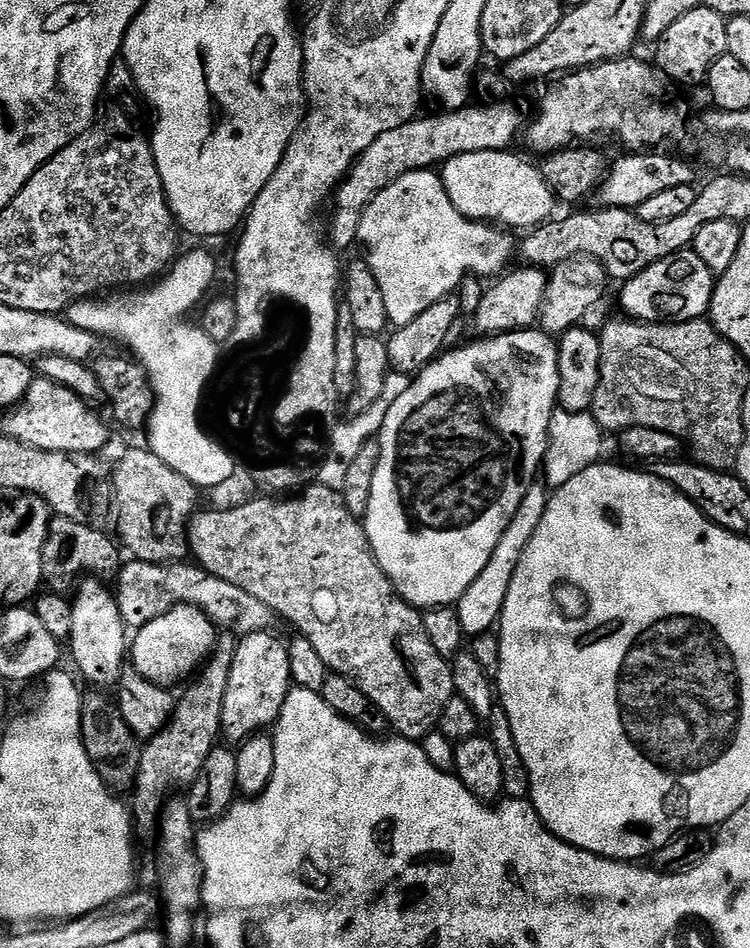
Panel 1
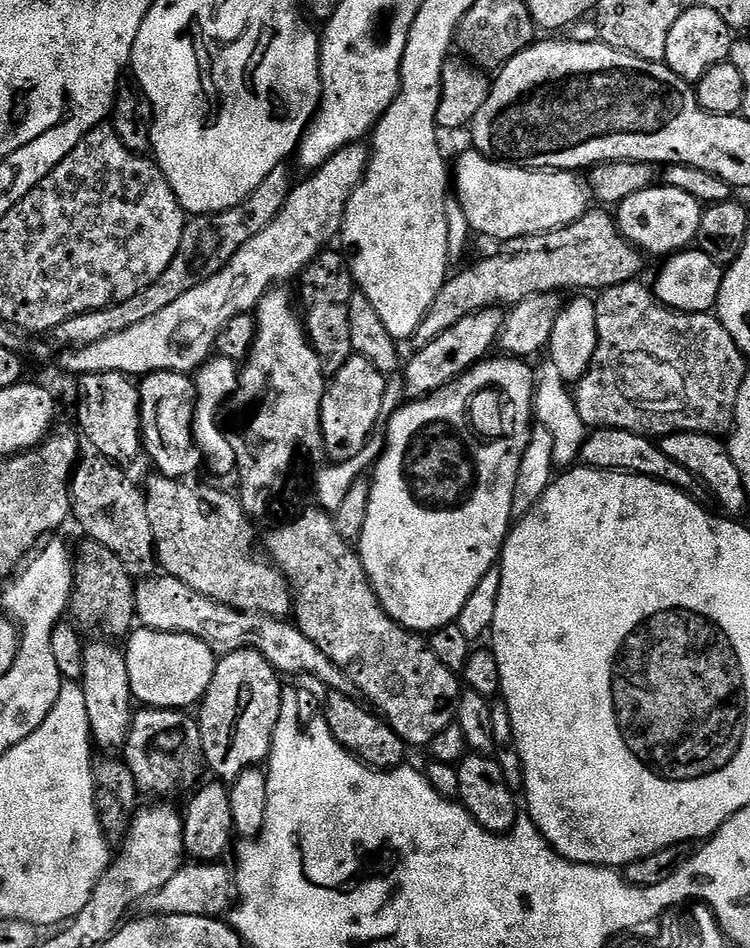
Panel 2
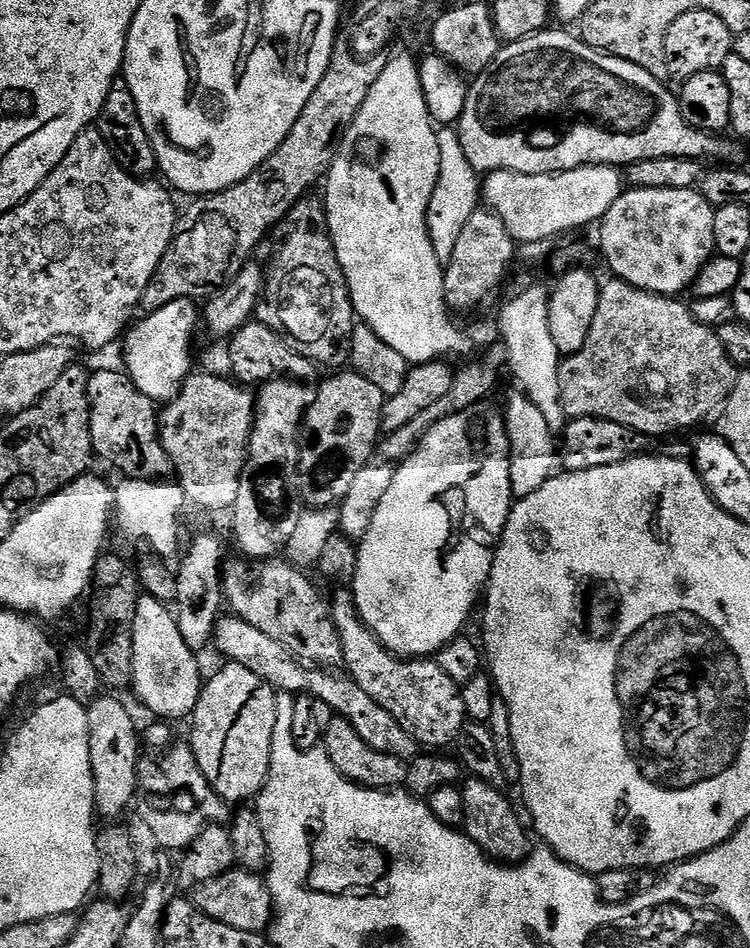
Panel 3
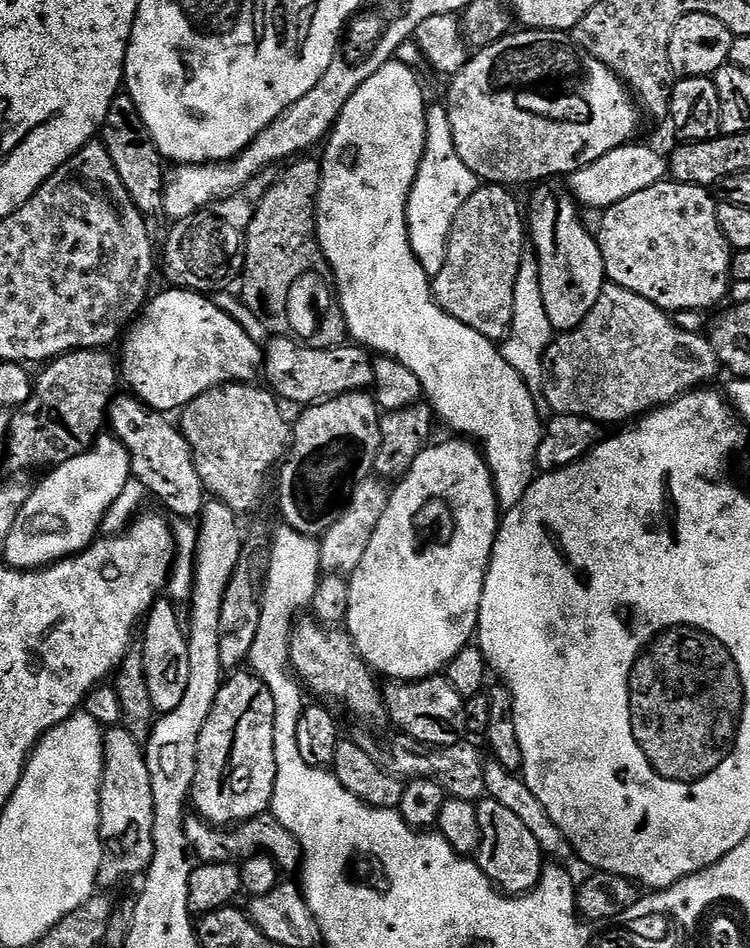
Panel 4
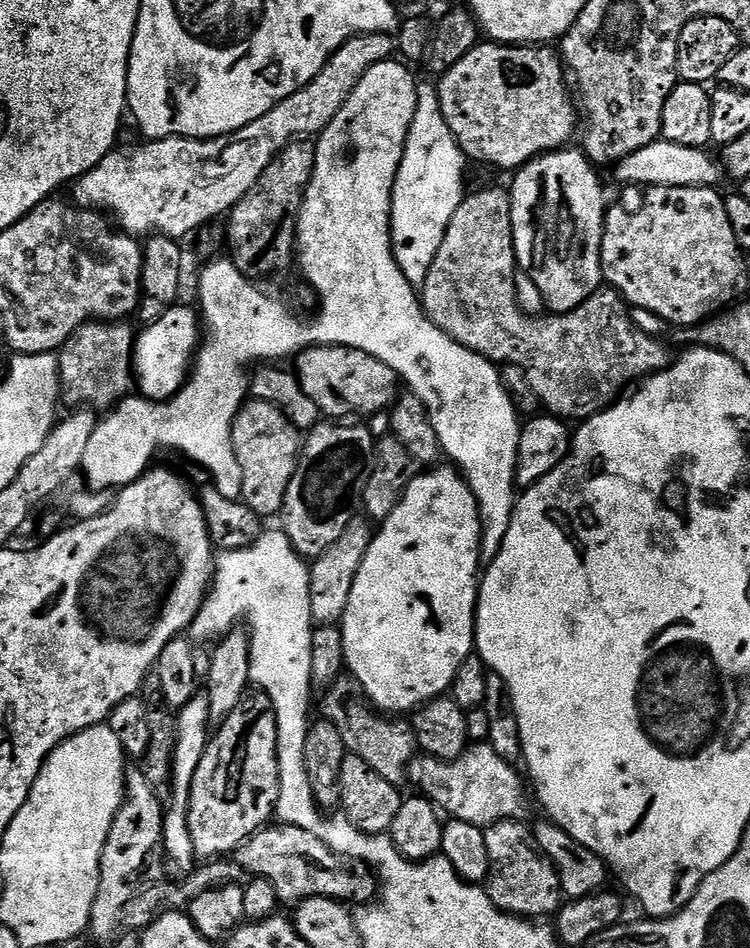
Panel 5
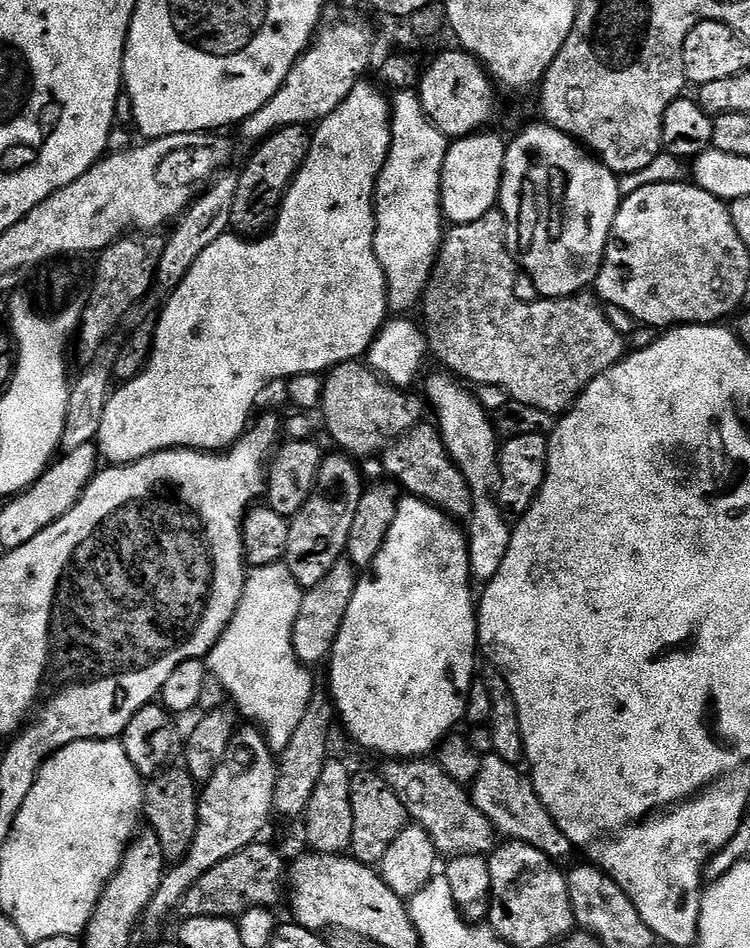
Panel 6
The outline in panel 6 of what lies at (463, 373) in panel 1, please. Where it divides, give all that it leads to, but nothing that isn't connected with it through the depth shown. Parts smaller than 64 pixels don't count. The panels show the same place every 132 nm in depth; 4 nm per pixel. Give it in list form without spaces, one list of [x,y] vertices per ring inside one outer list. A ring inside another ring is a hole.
[[[405,495],[401,499],[400,505],[398,506],[398,514],[394,518],[394,522],[390,522],[390,534],[386,534],[386,542],[382,546],[382,550],[378,550],[378,554],[374,558],[374,562],[370,567],[357,579],[356,589],[354,590],[354,598],[350,598],[350,610],[346,610],[346,618],[342,622],[340,627],[340,633],[336,635],[336,642],[332,645],[332,654],[330,657],[330,663],[327,665],[328,668],[328,684],[327,687],[330,689],[330,695],[335,709],[335,715],[344,723],[344,728],[348,731],[348,736],[357,744],[360,748],[365,748],[368,752],[377,752],[378,755],[384,756],[388,760],[414,760],[417,758],[427,757],[429,754],[435,753],[439,749],[440,745],[444,743],[446,737],[453,731],[452,728],[456,723],[461,723],[464,720],[464,711],[468,705],[468,695],[472,689],[474,683],[474,677],[472,675],[476,672],[476,656],[478,660],[478,608],[474,603],[474,596],[472,600],[472,592],[468,589],[470,585],[470,577],[468,574],[468,537],[462,531],[461,525],[454,522],[453,517],[447,516],[442,510],[438,510],[432,504],[428,504],[425,500],[420,500],[416,496]]]

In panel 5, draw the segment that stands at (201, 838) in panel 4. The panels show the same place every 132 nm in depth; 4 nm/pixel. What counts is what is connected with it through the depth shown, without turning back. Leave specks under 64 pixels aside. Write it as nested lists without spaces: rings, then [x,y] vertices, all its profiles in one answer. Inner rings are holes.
[[[276,822],[261,828],[236,849],[234,862],[245,873],[249,872],[249,877],[270,881],[281,905],[295,906],[311,896],[331,896],[333,900],[341,902],[357,900],[357,905],[364,906],[378,892],[378,880],[371,871],[355,872],[347,868],[352,866],[345,863],[334,850],[330,850],[322,838],[293,824]]]

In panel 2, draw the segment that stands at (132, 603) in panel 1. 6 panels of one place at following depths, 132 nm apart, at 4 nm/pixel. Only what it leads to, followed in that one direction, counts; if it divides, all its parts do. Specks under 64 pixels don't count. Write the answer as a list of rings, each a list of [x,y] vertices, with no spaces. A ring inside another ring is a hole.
[[[167,574],[146,576],[137,583],[136,619],[143,627],[155,632],[181,632],[196,636],[217,654],[254,648],[271,662],[277,673],[285,677],[313,676],[322,678],[333,692],[353,691],[352,679],[347,671],[330,662],[330,658],[326,658],[326,654],[322,654],[322,650],[318,650],[318,646],[314,646],[314,642],[310,642],[310,638],[306,638],[295,623],[257,612],[239,612],[237,608],[206,598],[206,594],[198,594],[198,590],[190,590],[186,582],[178,582],[178,578]]]

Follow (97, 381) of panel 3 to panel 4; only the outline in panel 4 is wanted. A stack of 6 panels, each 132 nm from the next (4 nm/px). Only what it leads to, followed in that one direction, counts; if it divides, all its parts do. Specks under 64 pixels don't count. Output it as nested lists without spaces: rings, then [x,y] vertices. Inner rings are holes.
[[[132,394],[126,396],[117,395],[112,403],[108,405],[106,413],[106,424],[111,435],[119,440],[120,445],[128,452],[129,459],[132,460],[132,474],[134,480],[141,485],[143,491],[153,496],[156,500],[161,500],[170,511],[178,518],[199,517],[204,508],[206,493],[204,483],[198,478],[196,463],[192,460],[192,447],[184,440],[184,435],[175,423],[172,424],[167,415],[157,414],[147,407],[141,400],[137,400]]]

